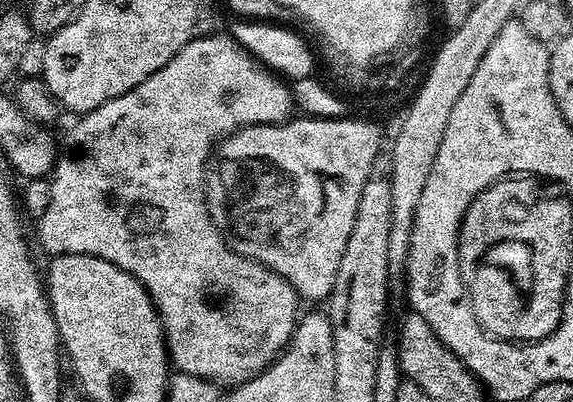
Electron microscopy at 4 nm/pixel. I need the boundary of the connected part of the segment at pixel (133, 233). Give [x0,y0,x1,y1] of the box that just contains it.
[38,35,298,383]

